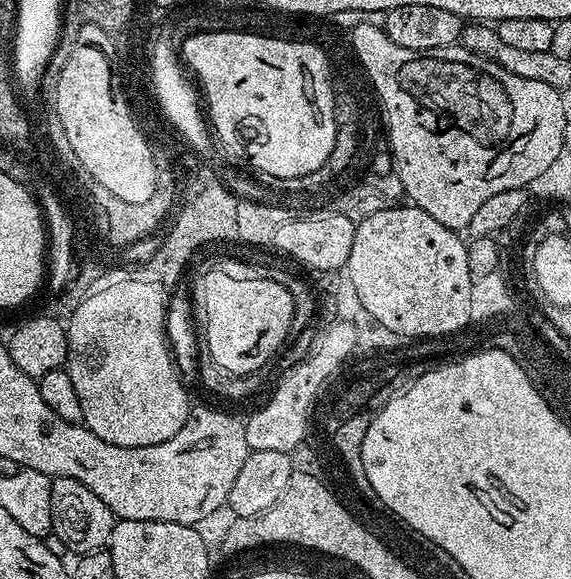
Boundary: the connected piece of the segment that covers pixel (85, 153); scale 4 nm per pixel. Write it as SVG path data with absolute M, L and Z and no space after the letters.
M95 24L84 26L73 40L75 48L71 50L67 60L61 61L60 78L56 82L56 114L60 118L60 125L64 126L64 131L68 134L76 158L84 164L92 178L96 178L105 189L124 202L148 202L148 198L152 198L152 190L156 190L158 161L153 156L151 141L142 144L142 136L134 132L134 124L130 124L126 108L118 104L118 96L114 96L114 88L110 88L112 41Z

